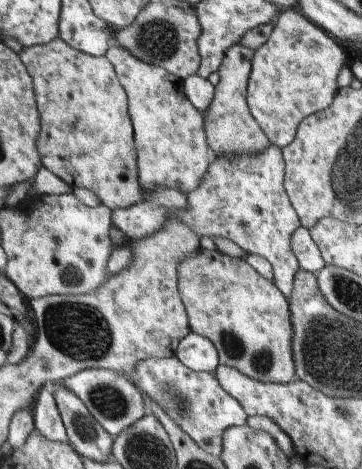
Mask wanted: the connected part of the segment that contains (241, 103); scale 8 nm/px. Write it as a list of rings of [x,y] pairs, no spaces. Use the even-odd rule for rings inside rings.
[[[232,45],[222,56],[218,67],[219,82],[213,88],[213,98],[205,112],[201,112],[205,142],[211,157],[239,156],[239,154],[257,154],[269,146],[269,138],[263,134],[257,122],[253,120],[246,104],[247,80],[251,69],[253,51],[245,46]]]

